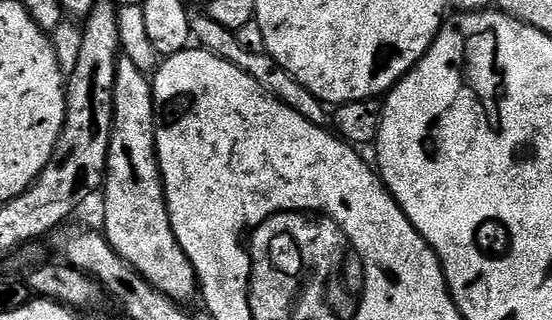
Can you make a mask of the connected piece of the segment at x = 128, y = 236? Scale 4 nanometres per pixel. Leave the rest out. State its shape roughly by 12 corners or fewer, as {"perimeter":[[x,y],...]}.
{"perimeter":[[121,57],[102,233],[176,304],[198,294],[172,232],[147,73]]}

